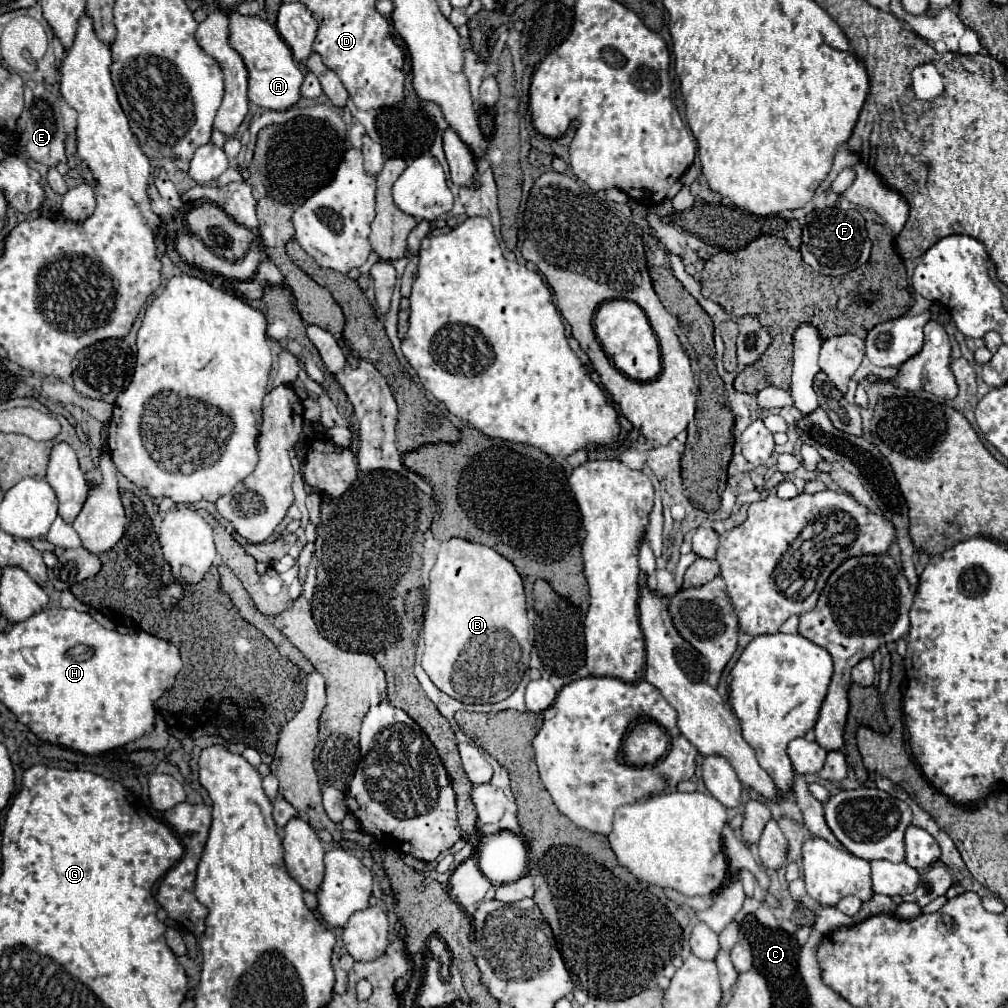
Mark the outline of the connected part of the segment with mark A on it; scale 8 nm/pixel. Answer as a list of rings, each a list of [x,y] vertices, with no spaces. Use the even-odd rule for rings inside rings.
[[[229,11],[229,45],[241,55],[249,73],[249,99],[255,105],[285,111],[299,101],[299,87],[303,83],[303,73],[297,67],[287,43],[281,39],[279,31],[269,25],[259,15],[241,15]]]

